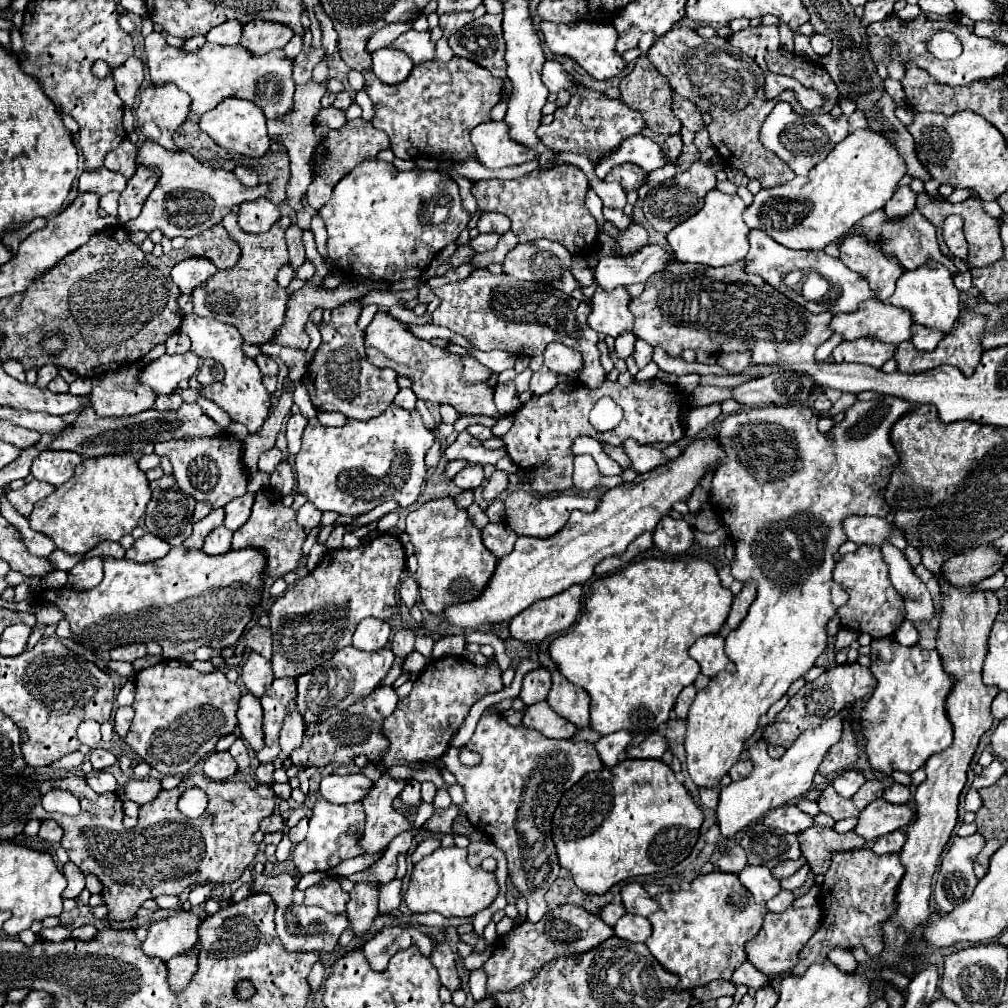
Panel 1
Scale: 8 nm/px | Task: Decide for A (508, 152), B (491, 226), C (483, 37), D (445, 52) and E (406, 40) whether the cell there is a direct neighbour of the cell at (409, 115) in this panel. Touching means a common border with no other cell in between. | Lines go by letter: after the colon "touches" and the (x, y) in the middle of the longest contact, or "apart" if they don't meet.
A: touches (471, 133)
B: apart
C: touches (479, 65)
D: touches (444, 61)
E: touches (423, 62)

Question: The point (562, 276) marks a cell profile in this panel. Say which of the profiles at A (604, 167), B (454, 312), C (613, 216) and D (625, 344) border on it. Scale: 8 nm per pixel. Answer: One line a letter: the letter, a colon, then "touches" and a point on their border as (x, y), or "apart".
A: apart
B: touches (537, 282)
C: apart
D: apart

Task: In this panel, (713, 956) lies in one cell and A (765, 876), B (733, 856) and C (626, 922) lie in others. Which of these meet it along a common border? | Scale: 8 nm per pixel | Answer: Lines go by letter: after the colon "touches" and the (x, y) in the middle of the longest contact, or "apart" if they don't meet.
A: touches (748, 891)
B: touches (725, 873)
C: touches (651, 930)

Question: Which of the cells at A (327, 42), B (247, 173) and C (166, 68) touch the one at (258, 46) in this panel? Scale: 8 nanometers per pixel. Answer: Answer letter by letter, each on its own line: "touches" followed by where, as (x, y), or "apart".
A: apart
B: apart
C: touches (258, 54)

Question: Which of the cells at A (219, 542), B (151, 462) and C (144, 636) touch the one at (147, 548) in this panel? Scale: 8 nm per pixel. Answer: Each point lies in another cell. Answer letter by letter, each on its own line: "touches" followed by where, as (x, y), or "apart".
A: apart
B: apart
C: touches (150, 561)

